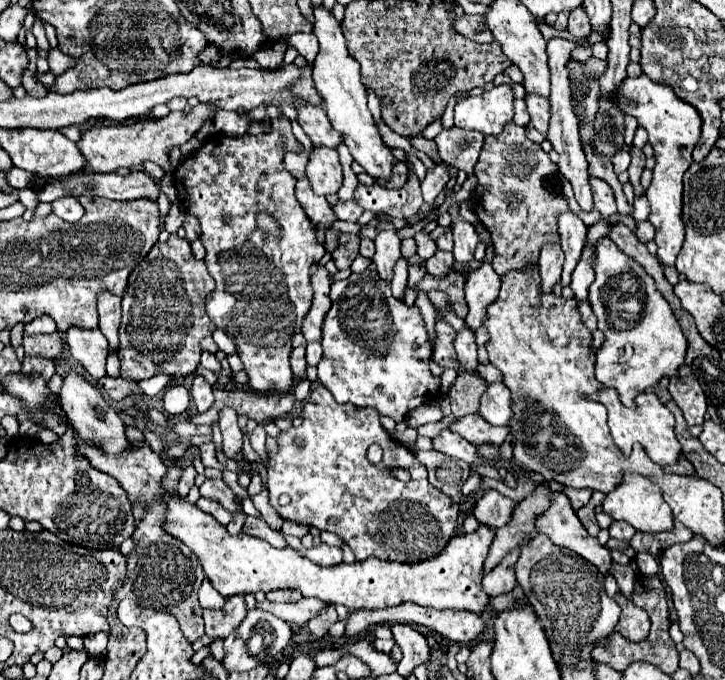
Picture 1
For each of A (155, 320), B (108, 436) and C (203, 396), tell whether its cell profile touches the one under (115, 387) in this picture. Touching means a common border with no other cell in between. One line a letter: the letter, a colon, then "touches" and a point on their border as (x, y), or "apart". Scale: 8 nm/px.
A: touches (127, 380)
B: touches (100, 391)
C: apart

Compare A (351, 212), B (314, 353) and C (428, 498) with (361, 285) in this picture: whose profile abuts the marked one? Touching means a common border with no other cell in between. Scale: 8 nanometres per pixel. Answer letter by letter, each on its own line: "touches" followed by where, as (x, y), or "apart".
A: apart
B: touches (321, 354)
C: touches (348, 403)

